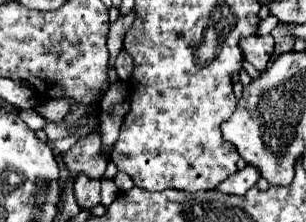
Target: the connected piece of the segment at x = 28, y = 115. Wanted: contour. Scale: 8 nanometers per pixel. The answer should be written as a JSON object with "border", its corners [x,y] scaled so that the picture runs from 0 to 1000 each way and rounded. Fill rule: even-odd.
{"border":[[[92,491],[92,500],[65,500],[65,527],[72,545],[105,581],[105,590],[131,590],[150,572],[150,536],[137,518],[124,518],[111,491]]]}

